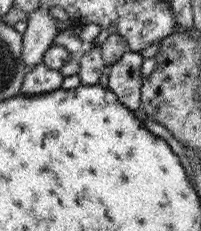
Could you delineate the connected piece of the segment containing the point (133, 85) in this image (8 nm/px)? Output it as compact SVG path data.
M126 49L113 65L109 65L107 73L107 88L132 111L140 107L140 87L145 81L140 73L142 62L140 52Z

